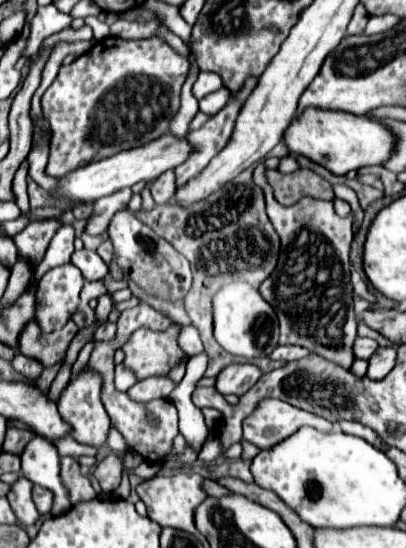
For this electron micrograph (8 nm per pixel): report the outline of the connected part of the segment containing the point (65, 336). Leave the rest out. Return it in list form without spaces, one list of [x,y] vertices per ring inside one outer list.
[[[32,319],[26,323],[26,329],[22,329],[18,337],[18,349],[22,355],[34,357],[48,367],[66,355],[66,349],[76,333],[78,333],[78,327],[72,319],[66,323],[66,327],[54,333],[42,333],[38,321]]]

